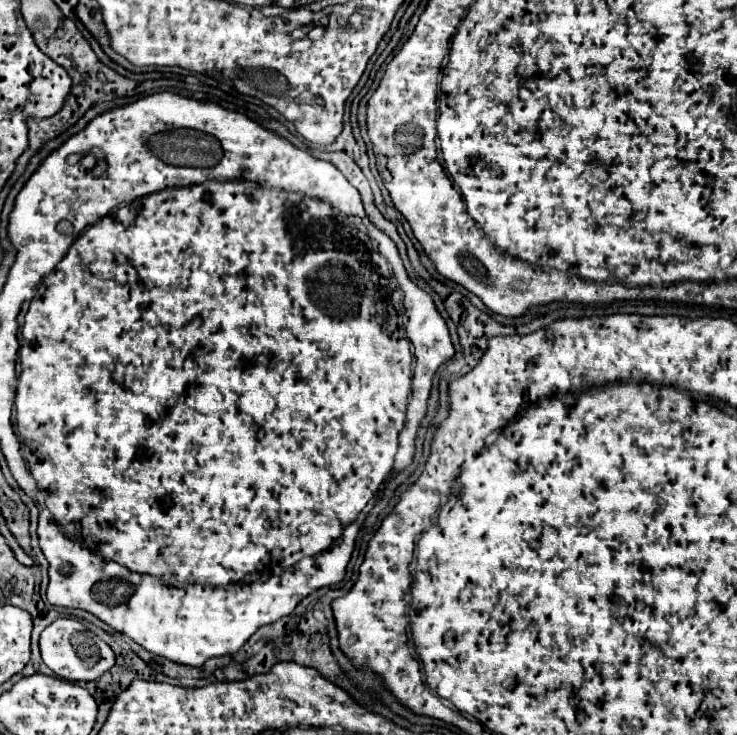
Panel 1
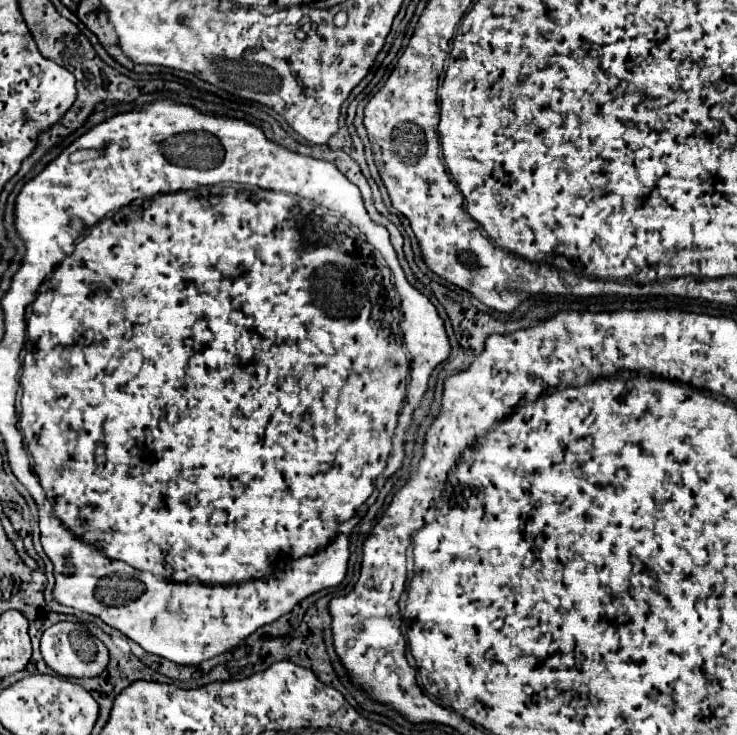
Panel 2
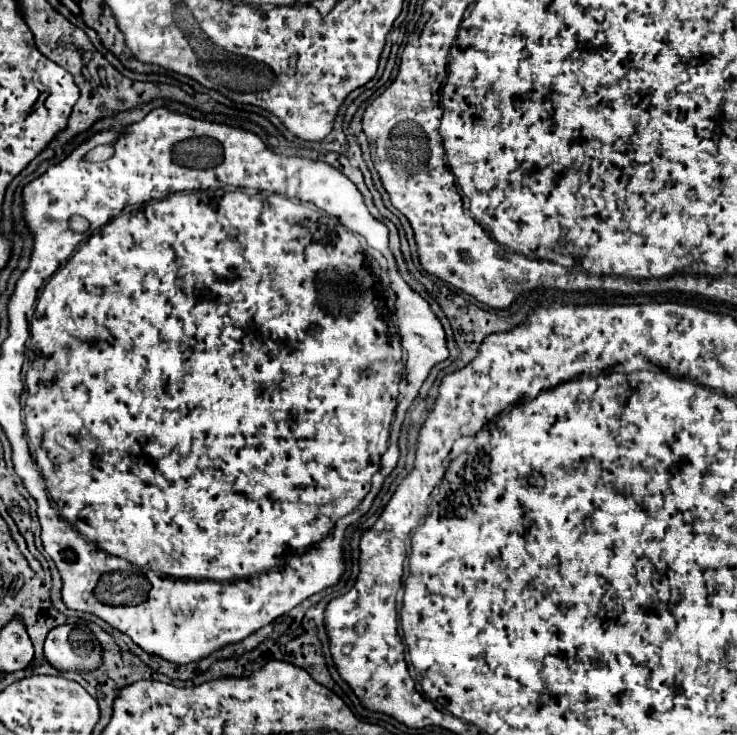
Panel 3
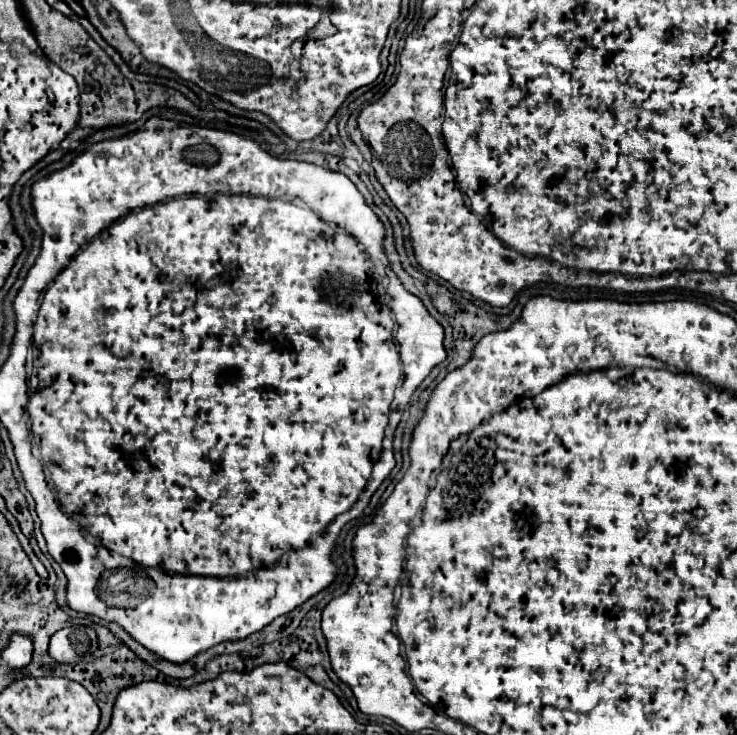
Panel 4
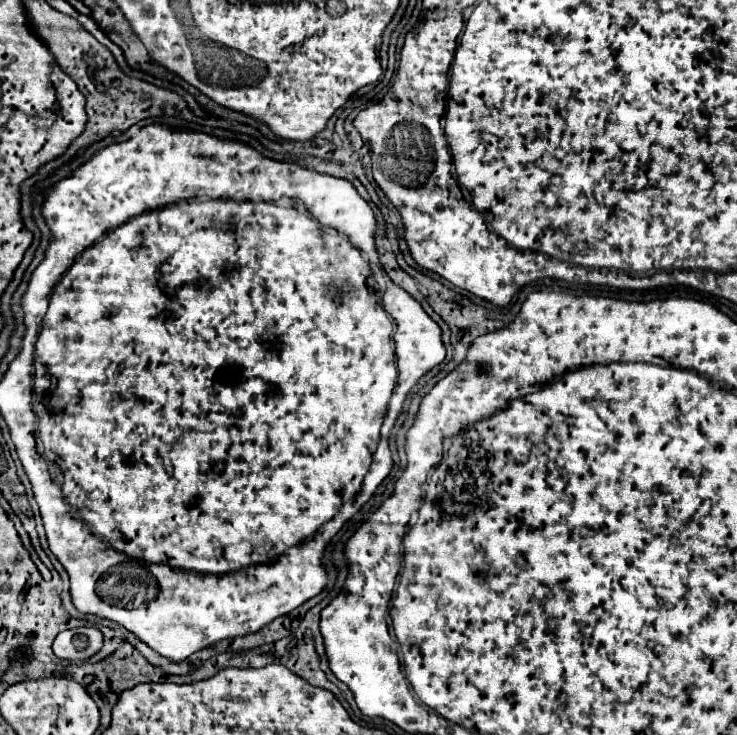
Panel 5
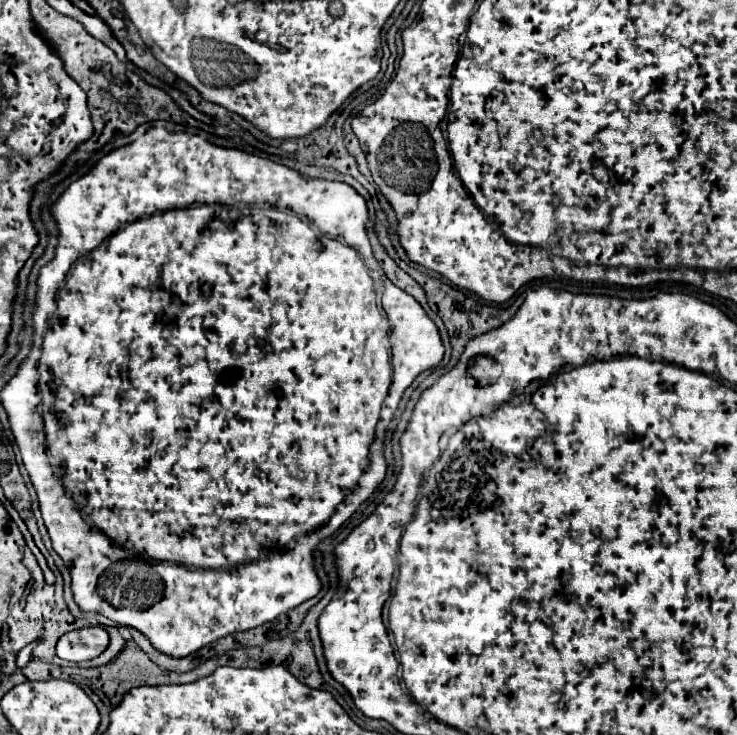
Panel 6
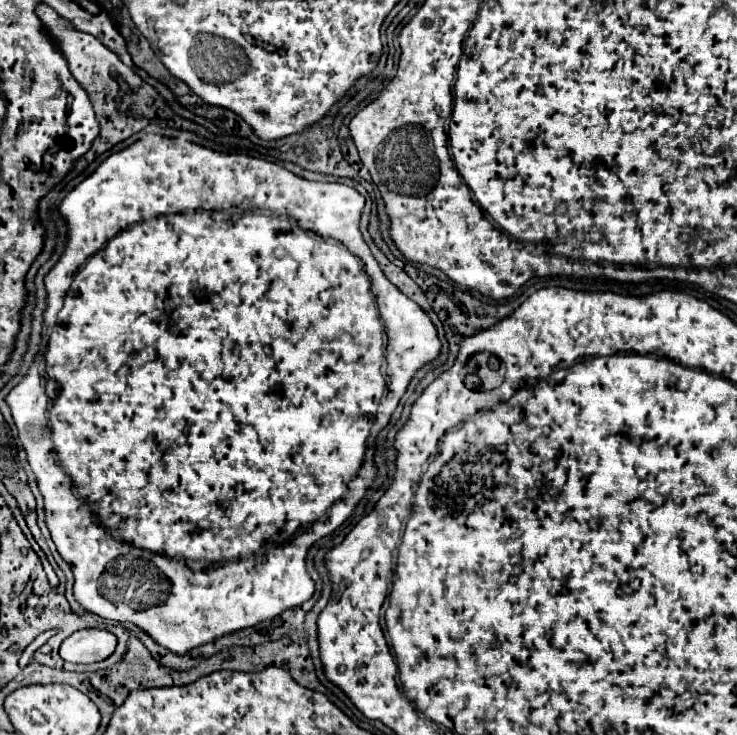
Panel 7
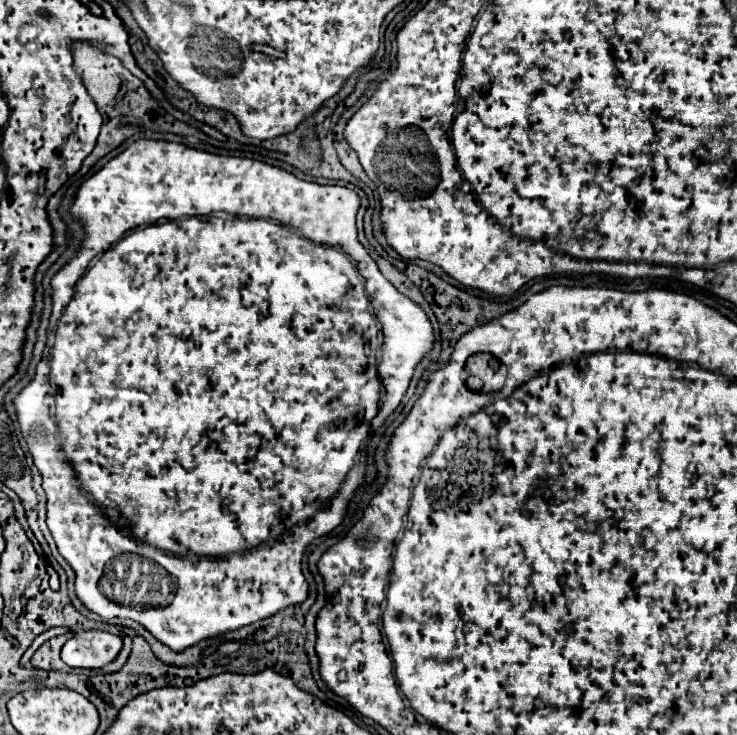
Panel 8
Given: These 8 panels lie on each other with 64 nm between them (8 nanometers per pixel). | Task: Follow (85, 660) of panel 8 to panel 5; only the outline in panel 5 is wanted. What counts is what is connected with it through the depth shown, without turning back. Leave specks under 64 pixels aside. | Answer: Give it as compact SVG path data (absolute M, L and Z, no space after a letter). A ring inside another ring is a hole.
M72 628L64 630L54 640L54 654L62 660L88 660L100 652L104 636L98 628Z

